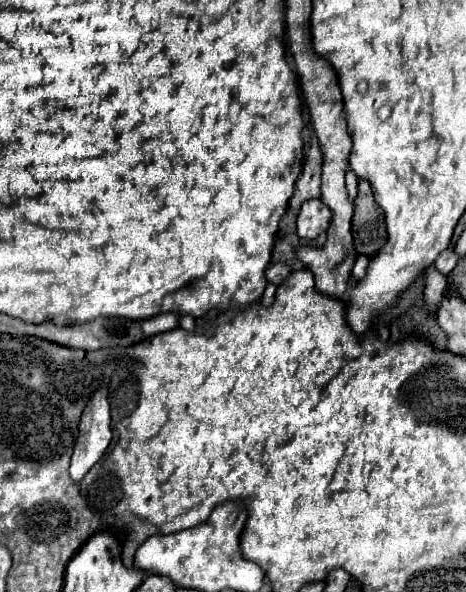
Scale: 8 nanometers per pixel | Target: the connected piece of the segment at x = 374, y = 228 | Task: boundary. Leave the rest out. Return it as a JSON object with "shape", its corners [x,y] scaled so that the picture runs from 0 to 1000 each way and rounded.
{"shape":[[[770,304],[770,321],[762,334],[753,392],[762,405],[762,426],[800,436],[813,419],[830,409],[826,361],[800,338],[800,321],[788,304]]]}

